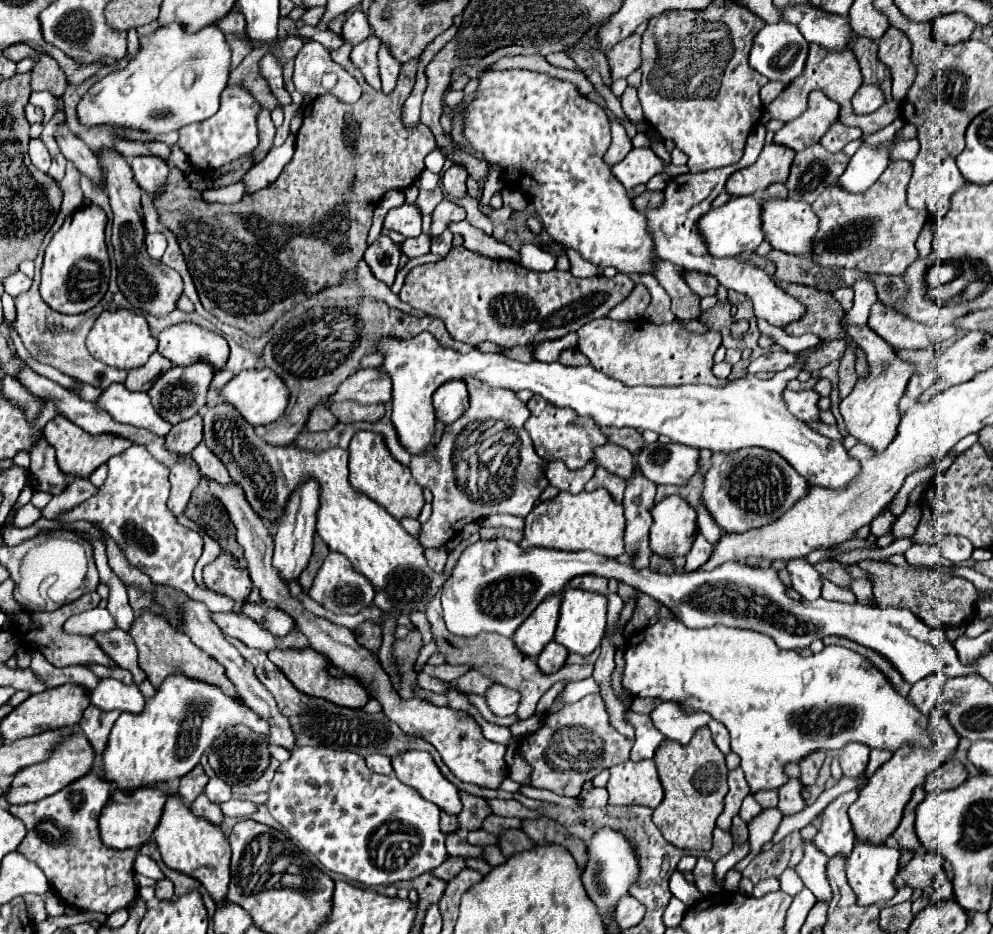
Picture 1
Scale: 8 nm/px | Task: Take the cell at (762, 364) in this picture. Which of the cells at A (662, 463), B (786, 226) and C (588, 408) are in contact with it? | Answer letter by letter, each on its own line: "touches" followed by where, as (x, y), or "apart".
A: apart
B: apart
C: touches (787, 367)

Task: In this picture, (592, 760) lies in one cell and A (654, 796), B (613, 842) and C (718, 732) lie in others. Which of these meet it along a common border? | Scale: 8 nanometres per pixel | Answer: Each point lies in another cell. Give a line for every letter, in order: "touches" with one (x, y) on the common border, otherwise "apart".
A: touches (619, 763)
B: apart
C: apart

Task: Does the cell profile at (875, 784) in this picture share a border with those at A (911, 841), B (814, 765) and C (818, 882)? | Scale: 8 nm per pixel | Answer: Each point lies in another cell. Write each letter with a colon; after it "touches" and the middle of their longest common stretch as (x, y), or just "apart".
A: touches (904, 806)
B: apart
C: apart

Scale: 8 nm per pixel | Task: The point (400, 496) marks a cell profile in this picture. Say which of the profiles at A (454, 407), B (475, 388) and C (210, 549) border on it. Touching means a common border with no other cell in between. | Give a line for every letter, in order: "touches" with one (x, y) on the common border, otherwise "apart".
A: apart
B: touches (414, 478)
C: apart

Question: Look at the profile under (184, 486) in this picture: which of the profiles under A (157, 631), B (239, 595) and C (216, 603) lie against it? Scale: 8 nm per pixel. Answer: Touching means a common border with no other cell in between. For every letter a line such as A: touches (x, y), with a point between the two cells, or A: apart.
A: apart
B: apart
C: touches (168, 494)

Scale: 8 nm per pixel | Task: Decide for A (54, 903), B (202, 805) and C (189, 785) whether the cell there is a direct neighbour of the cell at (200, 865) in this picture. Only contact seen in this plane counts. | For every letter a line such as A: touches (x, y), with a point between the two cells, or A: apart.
A: apart
B: touches (204, 818)
C: touches (183, 801)

